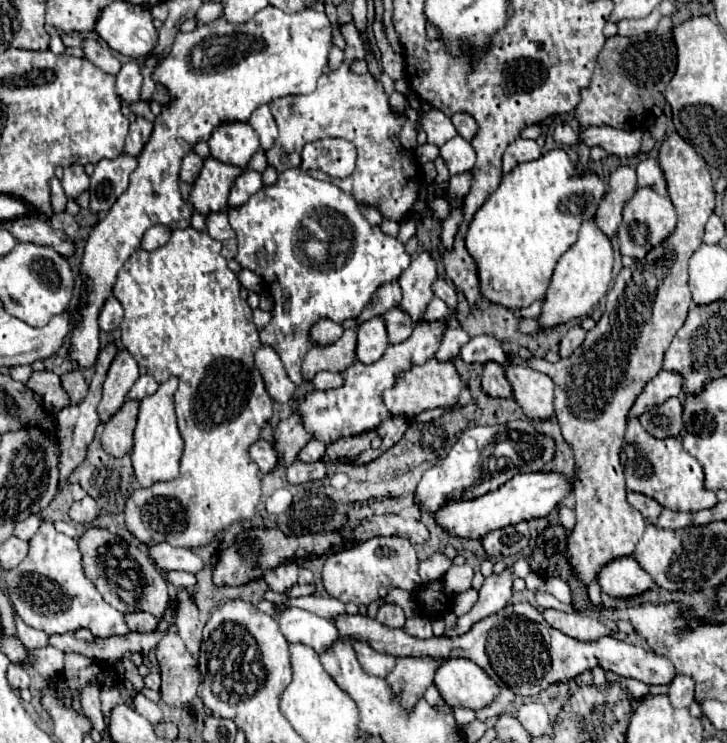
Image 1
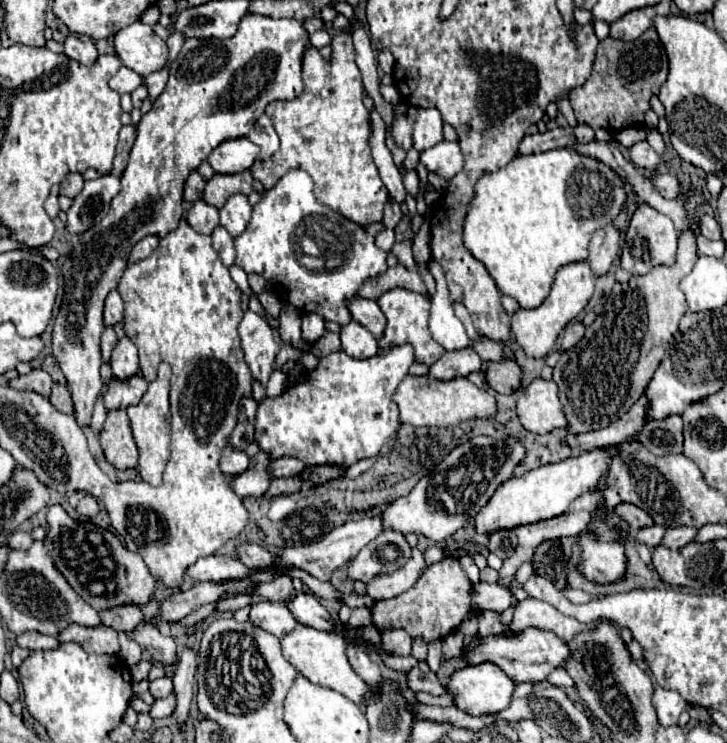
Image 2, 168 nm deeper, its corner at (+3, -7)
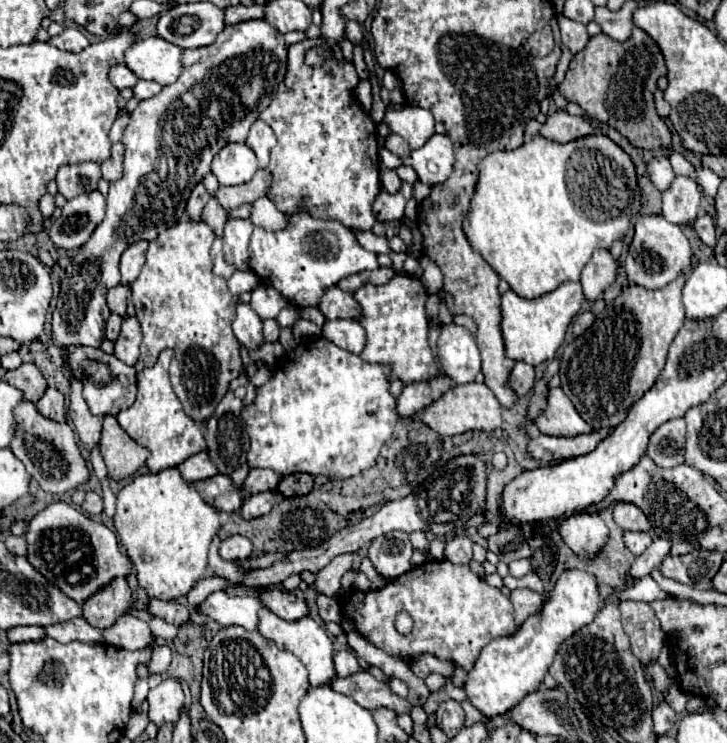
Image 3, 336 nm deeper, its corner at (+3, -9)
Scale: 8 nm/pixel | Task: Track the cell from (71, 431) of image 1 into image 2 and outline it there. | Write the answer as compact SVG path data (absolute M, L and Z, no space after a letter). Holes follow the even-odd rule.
M107 326L103 336L101 336L101 354L103 354L103 360L109 362L109 356L111 356L111 350L115 348L117 344L117 334L115 334L115 328L113 326Z

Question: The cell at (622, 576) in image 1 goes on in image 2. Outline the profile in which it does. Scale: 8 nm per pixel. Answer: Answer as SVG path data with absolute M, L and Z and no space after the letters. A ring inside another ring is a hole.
M583 532L577 536L581 548L581 572L591 582L615 582L625 576L625 550L619 540L605 542L595 532Z

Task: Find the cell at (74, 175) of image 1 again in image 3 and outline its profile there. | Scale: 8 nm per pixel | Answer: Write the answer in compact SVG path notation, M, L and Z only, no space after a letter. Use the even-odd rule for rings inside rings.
M81 162L73 166L63 166L55 180L57 180L59 192L67 200L71 200L83 192L95 190L97 182L101 180L101 170L97 162Z

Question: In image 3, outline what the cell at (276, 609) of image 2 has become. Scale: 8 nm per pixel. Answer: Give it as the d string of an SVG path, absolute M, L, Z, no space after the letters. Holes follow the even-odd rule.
M217 592L211 594L199 608L201 614L213 618L221 626L243 626L245 630L255 630L259 626L259 610L267 608L261 598L253 592L249 594L229 594L229 592Z

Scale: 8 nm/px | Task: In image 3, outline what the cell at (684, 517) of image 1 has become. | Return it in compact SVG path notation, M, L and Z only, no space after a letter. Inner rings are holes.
M625 532L625 544L635 556L639 556L653 542L653 538L655 534L651 532Z

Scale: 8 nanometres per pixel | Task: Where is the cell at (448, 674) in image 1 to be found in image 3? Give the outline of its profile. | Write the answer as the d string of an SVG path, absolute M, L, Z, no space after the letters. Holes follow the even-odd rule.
M581 570L563 572L555 588L549 592L539 614L529 616L513 636L495 638L483 648L463 686L467 692L467 700L483 716L497 716L511 710L525 694L539 688L547 674L549 662L553 662L557 646L565 638L575 634L581 626L589 624L595 618L597 610L601 610L601 606L603 600L591 574L585 574Z

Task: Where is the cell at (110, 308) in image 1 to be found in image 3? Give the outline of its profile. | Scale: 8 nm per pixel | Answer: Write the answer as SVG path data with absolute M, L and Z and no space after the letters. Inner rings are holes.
M115 286L107 292L107 306L111 310L111 314L119 314L119 316L125 316L125 310L127 310L127 294L129 294L129 288L127 286Z

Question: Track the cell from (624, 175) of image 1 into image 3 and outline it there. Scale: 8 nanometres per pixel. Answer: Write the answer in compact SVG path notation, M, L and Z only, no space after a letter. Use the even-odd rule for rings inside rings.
M595 250L593 258L581 272L581 286L587 300L597 300L617 278L617 262L609 250Z

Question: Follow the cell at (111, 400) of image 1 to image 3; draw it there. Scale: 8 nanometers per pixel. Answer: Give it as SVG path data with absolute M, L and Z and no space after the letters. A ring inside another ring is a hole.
M125 318L121 334L115 342L115 356L125 364L135 366L135 362L139 360L139 344L141 344L141 328L137 318Z

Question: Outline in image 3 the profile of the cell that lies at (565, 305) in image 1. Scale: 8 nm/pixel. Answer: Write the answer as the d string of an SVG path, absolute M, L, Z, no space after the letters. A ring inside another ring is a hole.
M563 282L557 290L543 294L535 300L519 298L515 292L505 292L501 296L501 332L505 338L505 350L509 358L523 360L532 366L538 366L545 360L553 360L557 348L561 346L567 326L573 320L573 316L579 312L583 304L583 288L581 282Z

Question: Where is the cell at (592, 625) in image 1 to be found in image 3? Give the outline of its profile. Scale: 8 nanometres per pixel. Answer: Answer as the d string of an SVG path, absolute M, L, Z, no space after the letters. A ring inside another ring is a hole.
M513 590L511 604L515 608L515 630L517 630L529 616L541 612L543 596L533 590Z

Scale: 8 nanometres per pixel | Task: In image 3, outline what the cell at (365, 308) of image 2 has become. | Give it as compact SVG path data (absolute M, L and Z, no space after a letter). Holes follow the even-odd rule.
M333 286L325 292L321 298L319 310L325 314L329 320L339 320L339 318L349 318L349 320L361 320L363 310L359 302L353 298L353 294L343 292L341 288Z

